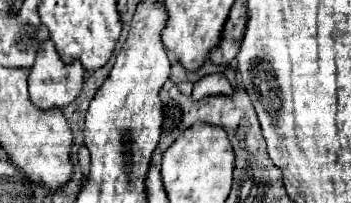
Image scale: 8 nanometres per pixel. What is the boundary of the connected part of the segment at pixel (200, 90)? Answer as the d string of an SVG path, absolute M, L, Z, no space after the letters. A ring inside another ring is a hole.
M221 73L205 75L193 87L195 99L203 99L203 97L209 97L209 95L231 95L231 93L233 93L233 87L225 79L225 75L221 75Z

